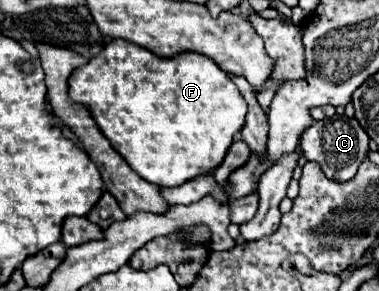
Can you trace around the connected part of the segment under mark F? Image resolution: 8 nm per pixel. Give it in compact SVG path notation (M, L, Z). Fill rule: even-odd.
M121 38L103 44L97 56L91 56L87 64L71 72L69 98L75 104L89 108L91 118L103 136L141 178L171 188L215 170L241 130L247 112L247 104L237 86L213 60L209 60L209 56L199 52L181 52L171 58L161 58Z

